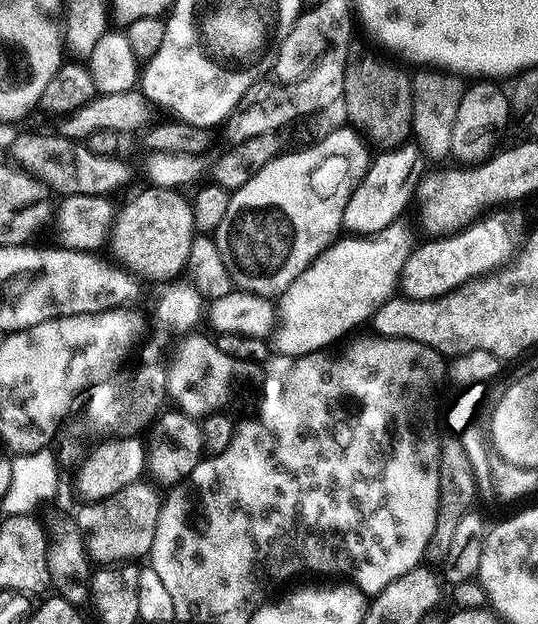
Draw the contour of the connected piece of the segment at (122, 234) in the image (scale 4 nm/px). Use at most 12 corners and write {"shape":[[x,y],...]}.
{"shape":[[146,187],[115,216],[109,249],[160,283],[197,235],[178,189]]}

